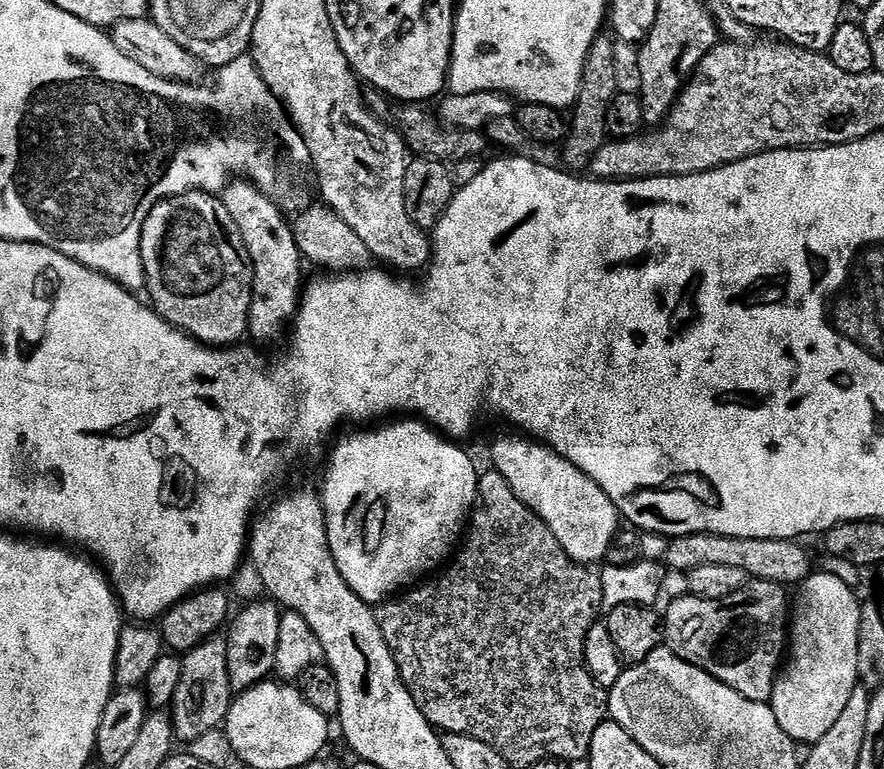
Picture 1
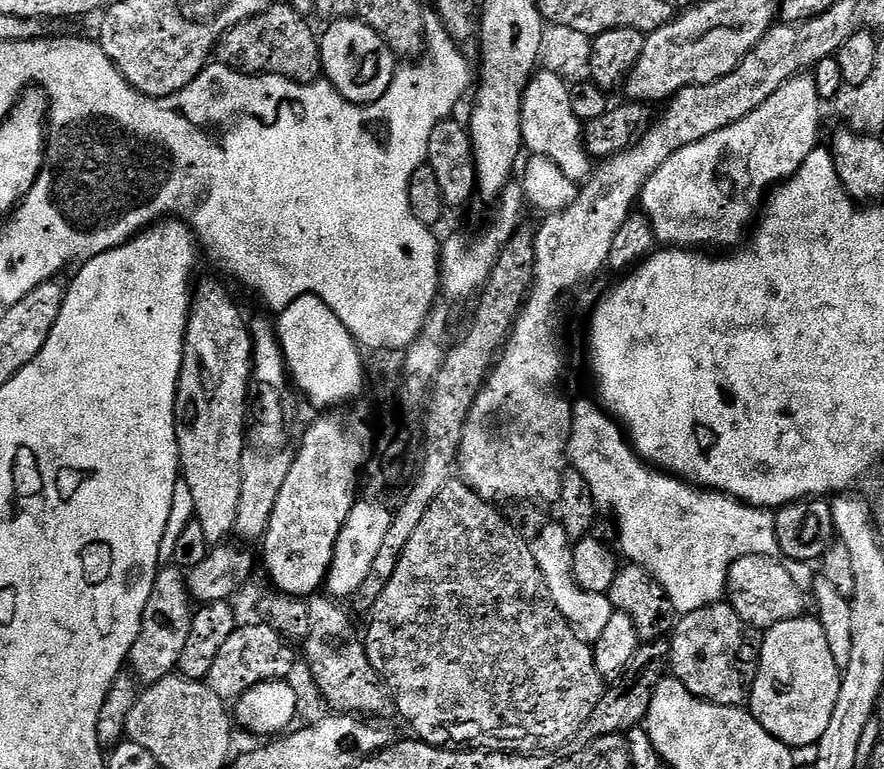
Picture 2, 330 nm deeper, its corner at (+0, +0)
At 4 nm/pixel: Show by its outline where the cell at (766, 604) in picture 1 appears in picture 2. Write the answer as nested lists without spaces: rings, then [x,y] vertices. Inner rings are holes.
[[[731,603],[711,604],[702,610],[685,612],[677,619],[670,636],[670,672],[675,679],[690,690],[699,700],[709,700],[712,704],[725,704],[731,708],[749,703],[752,683],[756,679],[756,669],[760,667],[761,637],[757,629],[748,625],[737,614]]]

